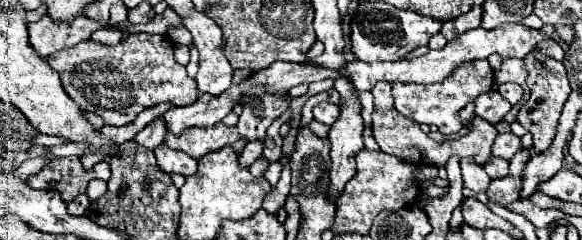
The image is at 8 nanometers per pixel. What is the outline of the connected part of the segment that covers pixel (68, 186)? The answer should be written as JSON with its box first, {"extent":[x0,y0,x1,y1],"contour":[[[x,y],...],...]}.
{"extent":[26,155,111,203],"contour":[[[44,155],[46,163],[44,167],[36,173],[26,177],[26,185],[32,189],[56,189],[64,203],[70,203],[76,199],[76,195],[84,193],[88,183],[92,179],[103,179],[107,181],[111,176],[110,166],[107,162],[97,163],[90,171],[82,167],[80,157],[70,155],[70,157],[54,157],[54,155]]]}

